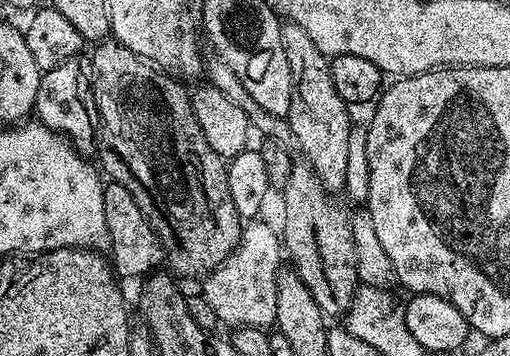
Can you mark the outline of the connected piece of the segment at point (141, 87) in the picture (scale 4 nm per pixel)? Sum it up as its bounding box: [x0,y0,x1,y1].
[90,39,242,279]

